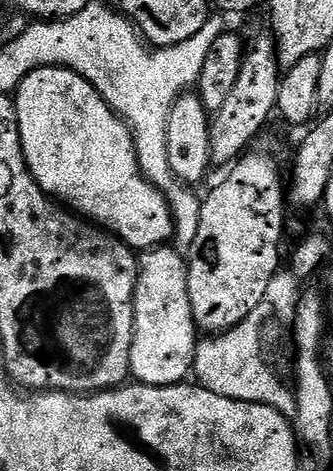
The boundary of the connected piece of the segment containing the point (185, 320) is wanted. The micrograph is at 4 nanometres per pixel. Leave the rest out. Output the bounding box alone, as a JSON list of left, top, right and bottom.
[129,246,197,387]

